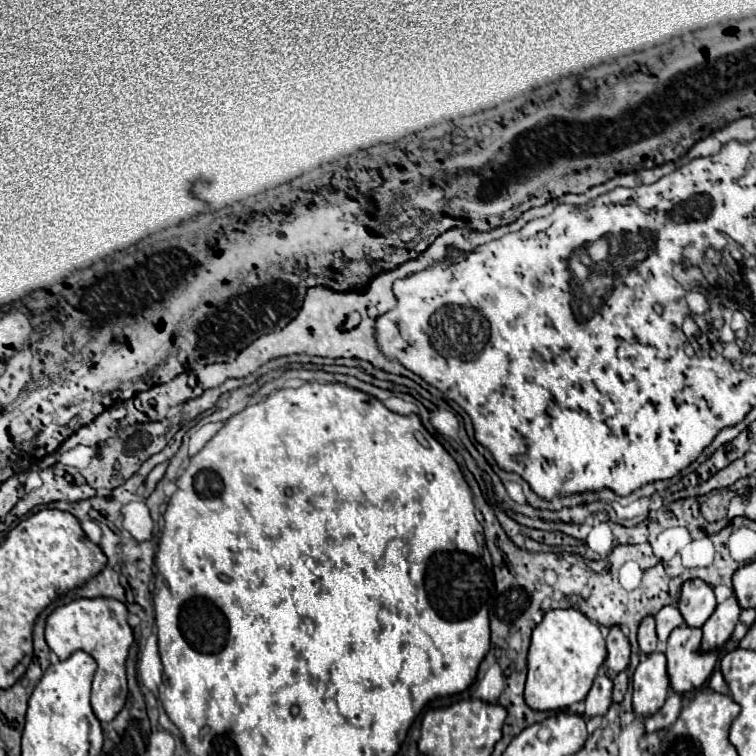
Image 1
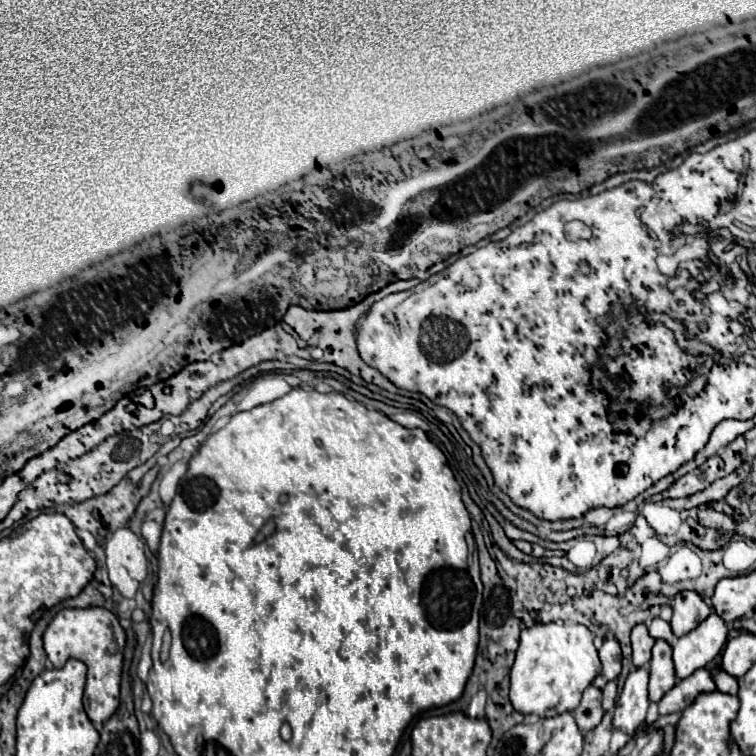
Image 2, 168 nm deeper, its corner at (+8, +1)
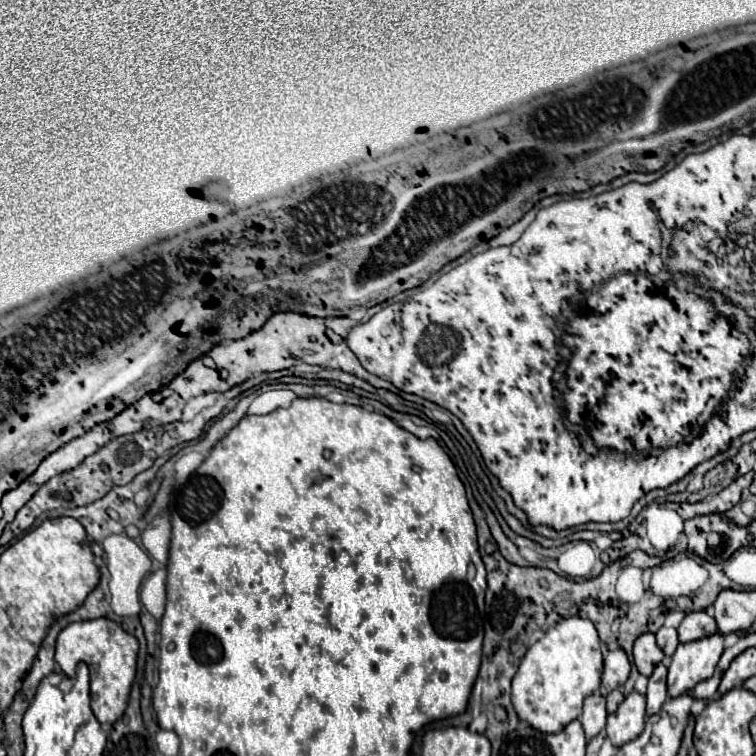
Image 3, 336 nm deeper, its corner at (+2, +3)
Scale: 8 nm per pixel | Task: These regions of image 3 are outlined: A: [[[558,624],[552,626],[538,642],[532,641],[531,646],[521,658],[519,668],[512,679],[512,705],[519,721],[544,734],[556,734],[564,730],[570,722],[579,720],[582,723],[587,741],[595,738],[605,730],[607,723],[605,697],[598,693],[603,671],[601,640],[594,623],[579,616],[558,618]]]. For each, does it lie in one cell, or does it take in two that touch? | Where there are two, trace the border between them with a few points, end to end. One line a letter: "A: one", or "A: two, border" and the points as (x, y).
A: two, border (597, 692), (588, 695), (583, 700), (579, 719)

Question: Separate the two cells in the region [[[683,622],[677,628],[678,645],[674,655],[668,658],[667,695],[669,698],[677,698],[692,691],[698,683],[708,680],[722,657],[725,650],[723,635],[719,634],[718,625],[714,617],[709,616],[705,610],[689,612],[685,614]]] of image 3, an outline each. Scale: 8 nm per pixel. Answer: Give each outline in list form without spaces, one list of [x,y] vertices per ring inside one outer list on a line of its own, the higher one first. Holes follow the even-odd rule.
[[[705,610],[689,612],[685,615],[683,622],[677,628],[680,643],[700,640],[719,633],[715,618],[709,616]]]
[[[716,633],[700,640],[693,640],[692,642],[678,645],[674,655],[668,658],[666,687],[669,698],[677,698],[691,692],[698,683],[708,680],[713,675],[714,669],[716,669],[720,657],[722,657],[722,653],[725,650],[723,640],[723,635]]]

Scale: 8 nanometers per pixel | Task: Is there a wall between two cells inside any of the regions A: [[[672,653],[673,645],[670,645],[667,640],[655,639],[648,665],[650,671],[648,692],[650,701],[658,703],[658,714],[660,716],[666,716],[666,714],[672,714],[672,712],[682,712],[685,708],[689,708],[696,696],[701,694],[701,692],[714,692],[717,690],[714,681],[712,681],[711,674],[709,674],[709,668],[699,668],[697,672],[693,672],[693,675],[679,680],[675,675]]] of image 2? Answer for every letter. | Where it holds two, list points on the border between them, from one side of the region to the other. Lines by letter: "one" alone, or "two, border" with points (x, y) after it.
A: two, border (679, 681), (667, 692), (656, 702)

